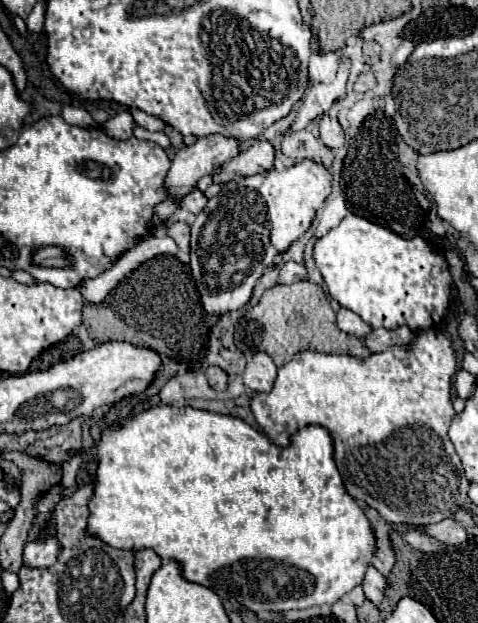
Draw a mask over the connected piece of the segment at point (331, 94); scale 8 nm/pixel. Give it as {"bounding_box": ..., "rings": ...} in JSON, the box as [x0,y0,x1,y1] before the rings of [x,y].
{"bounding_box":[291,56,351,130],"rings":[[[341,56],[339,60],[339,70],[333,82],[329,84],[311,84],[309,94],[303,98],[303,106],[297,112],[297,120],[293,122],[291,130],[301,130],[305,128],[313,118],[317,118],[323,112],[315,112],[315,110],[329,110],[335,102],[345,98],[345,84],[347,84],[347,76],[351,70],[351,60],[347,56]]]}

